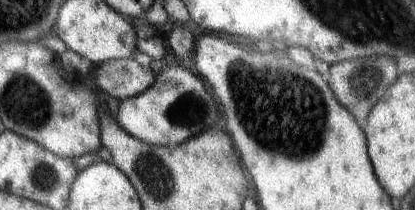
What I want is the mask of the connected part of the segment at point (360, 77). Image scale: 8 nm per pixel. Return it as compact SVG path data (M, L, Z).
M368 57L368 59L354 59L344 61L329 67L330 78L328 80L332 93L340 102L340 105L357 119L358 125L364 129L370 110L382 97L388 87L396 83L398 73L396 62L390 57Z

